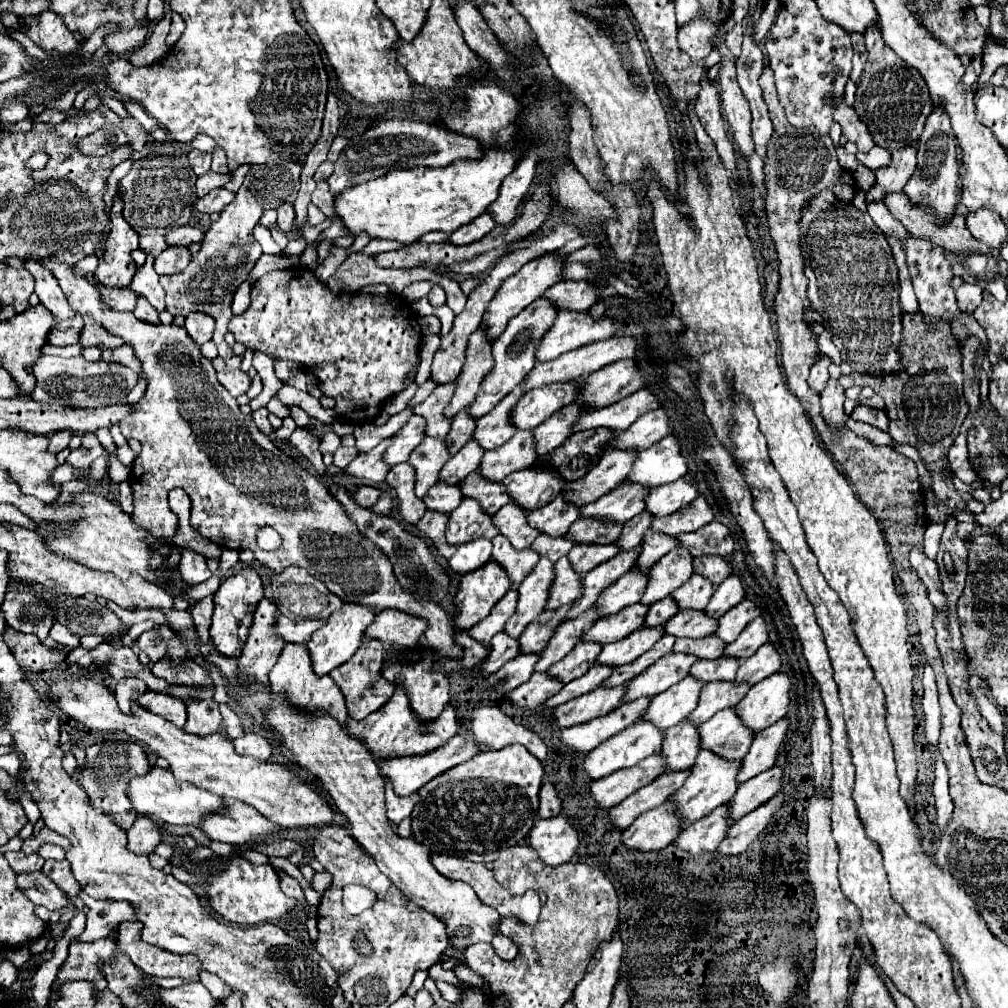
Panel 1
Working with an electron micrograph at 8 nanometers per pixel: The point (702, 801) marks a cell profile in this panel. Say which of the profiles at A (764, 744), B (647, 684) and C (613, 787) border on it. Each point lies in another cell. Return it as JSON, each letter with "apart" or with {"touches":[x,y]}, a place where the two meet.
{"A":{"touches":[736,773]},"B":"apart","C":"apart"}

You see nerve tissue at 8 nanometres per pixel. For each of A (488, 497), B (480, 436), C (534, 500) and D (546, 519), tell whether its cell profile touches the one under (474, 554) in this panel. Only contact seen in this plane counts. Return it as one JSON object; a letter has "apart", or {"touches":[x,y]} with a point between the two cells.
{"A":"apart","B":"apart","C":"apart","D":"apart"}

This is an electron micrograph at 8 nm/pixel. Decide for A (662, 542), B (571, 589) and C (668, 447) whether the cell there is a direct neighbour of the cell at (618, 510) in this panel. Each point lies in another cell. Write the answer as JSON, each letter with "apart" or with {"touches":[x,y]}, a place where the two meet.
{"A":"apart","B":"apart","C":{"touches":[637,484]}}

